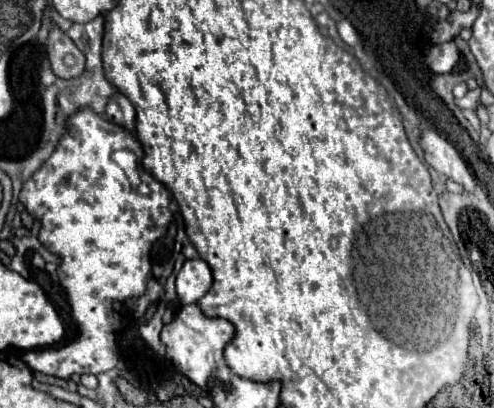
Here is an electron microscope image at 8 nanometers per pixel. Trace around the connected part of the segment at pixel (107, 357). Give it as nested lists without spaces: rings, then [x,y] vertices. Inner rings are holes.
[[[81,107],[67,119],[67,131],[59,139],[55,151],[23,183],[23,189],[19,193],[19,199],[27,207],[27,211],[41,221],[41,231],[39,231],[41,245],[45,245],[51,253],[55,253],[61,259],[59,285],[67,293],[71,317],[79,331],[79,337],[67,343],[65,347],[46,347],[25,352],[23,361],[31,369],[41,371],[45,375],[55,375],[61,379],[69,379],[73,373],[97,375],[113,369],[119,363],[115,333],[132,321],[125,302],[133,297],[141,297],[145,293],[145,283],[151,273],[151,259],[149,259],[151,245],[167,233],[167,227],[171,223],[171,211],[169,211],[171,199],[167,187],[141,169],[141,185],[137,189],[131,189],[129,181],[111,159],[113,151],[119,149],[129,149],[135,155],[143,155],[141,143],[135,139],[131,131],[107,121],[105,117],[97,115],[89,107]]]

